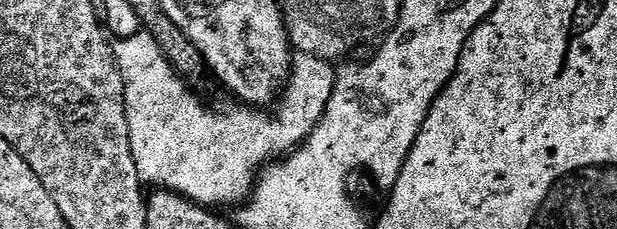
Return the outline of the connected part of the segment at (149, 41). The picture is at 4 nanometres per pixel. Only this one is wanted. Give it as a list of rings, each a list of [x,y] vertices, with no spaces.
[[[150,33],[131,35],[129,39],[117,42],[114,54],[116,65],[120,68],[120,79],[124,82],[124,112],[130,129],[130,153],[134,157],[141,184],[152,189],[172,191],[205,209],[235,208],[243,204],[251,196],[258,172],[265,164],[295,151],[307,141],[308,134],[324,116],[326,105],[330,103],[330,93],[336,84],[336,71],[331,62],[313,55],[297,54],[291,60],[288,81],[275,108],[276,115],[267,115],[267,110],[241,105],[236,101],[215,111],[207,107],[192,92],[195,90],[190,89],[189,84],[176,74],[172,63]]]

